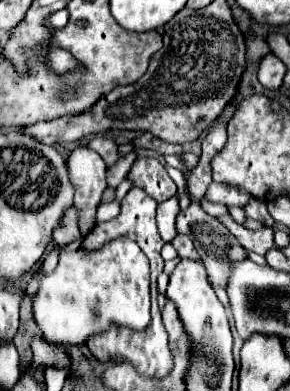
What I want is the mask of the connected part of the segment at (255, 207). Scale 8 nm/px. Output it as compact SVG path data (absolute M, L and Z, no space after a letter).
M252 200L246 207L243 208L247 218L261 221L267 226L274 224L274 219L268 212L267 205L261 200Z

